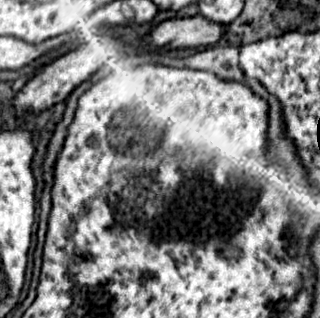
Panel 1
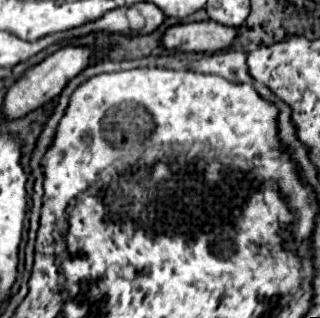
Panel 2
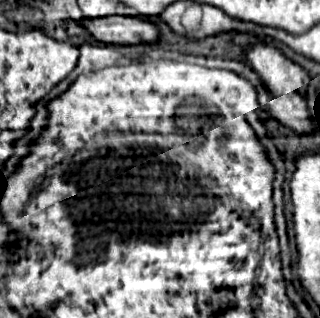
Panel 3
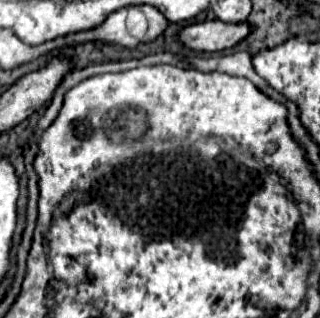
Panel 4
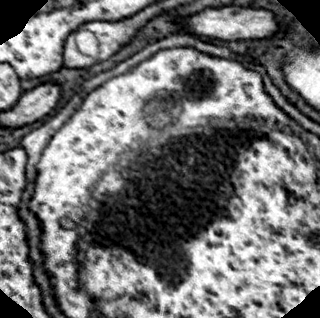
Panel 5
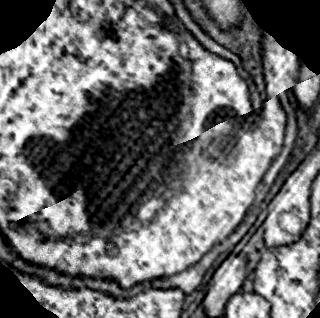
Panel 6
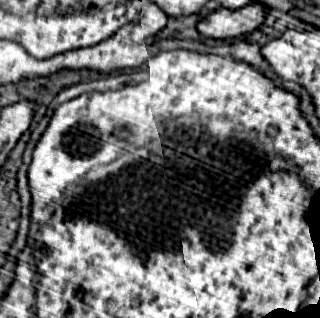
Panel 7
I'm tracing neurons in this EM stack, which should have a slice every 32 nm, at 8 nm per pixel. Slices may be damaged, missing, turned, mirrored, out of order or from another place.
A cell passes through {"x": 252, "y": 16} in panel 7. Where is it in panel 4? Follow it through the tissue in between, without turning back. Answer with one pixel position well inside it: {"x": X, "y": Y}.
{"x": 208, "y": 36}

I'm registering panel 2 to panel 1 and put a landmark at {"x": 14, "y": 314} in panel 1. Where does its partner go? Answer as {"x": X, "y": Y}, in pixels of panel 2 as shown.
{"x": 8, "y": 309}

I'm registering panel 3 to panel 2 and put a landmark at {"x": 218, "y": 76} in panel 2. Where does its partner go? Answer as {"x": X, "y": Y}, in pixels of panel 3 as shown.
{"x": 109, "y": 69}

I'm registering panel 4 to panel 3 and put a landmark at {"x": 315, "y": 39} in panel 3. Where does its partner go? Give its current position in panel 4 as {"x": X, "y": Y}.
{"x": 13, "y": 47}

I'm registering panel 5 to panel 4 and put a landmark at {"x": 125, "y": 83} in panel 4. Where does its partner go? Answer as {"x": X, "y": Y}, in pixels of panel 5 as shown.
{"x": 135, "y": 79}

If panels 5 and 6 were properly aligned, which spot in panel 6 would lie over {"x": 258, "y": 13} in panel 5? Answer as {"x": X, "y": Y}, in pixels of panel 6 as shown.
{"x": 292, "y": 64}

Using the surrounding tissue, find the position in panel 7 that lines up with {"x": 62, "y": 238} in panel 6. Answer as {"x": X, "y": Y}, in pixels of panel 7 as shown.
{"x": 296, "y": 176}

